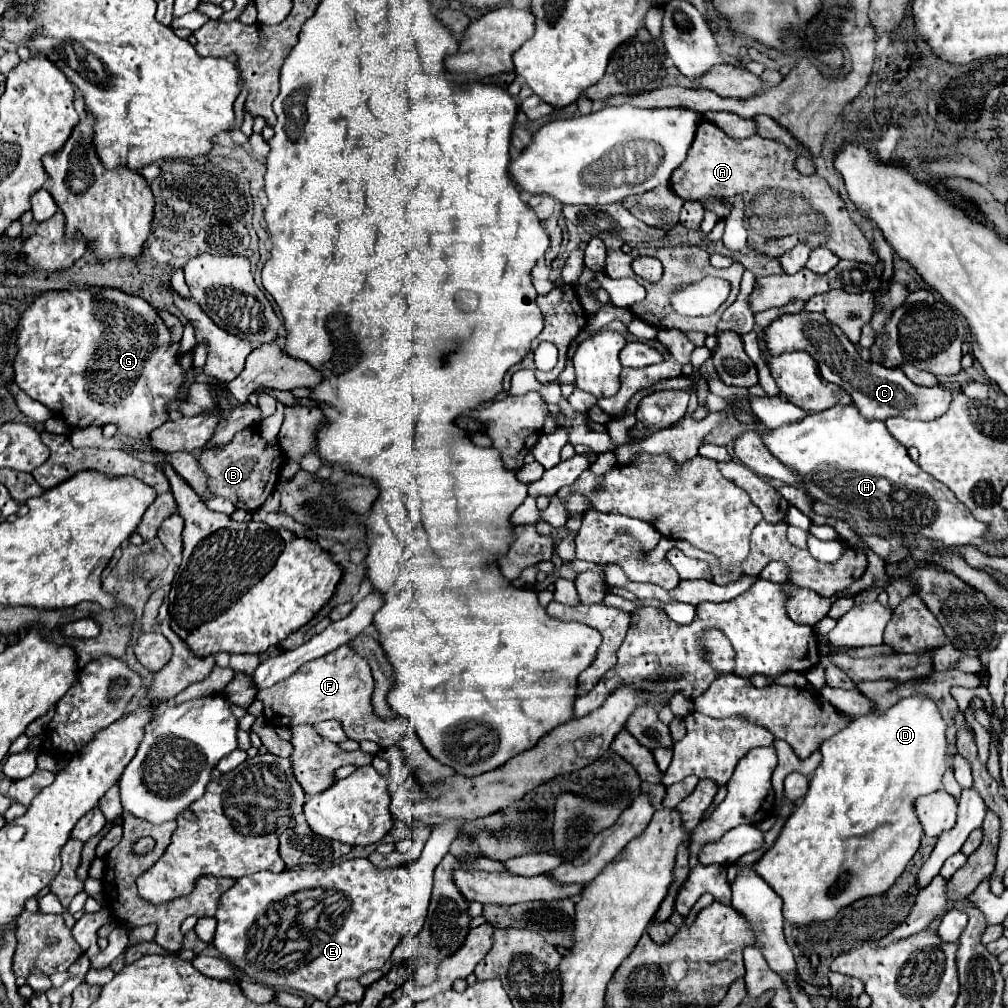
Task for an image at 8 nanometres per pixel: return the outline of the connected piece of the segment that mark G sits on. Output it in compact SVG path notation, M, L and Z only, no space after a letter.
M71 287L63 293L43 293L21 315L19 353L13 365L15 383L71 427L103 427L107 423L117 423L121 433L147 441L149 433L167 421L169 403L177 399L187 373L177 365L177 345L171 345L169 337L171 333L163 319L145 299L117 289L79 291Z

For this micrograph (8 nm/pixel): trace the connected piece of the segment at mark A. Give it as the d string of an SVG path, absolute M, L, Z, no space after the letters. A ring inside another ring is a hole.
M699 121L697 125L697 133L693 139L693 145L689 147L687 159L681 163L681 167L677 167L671 175L671 191L681 197L683 201L701 201L701 199L725 199L727 203L733 205L735 197L741 195L745 201L745 229L749 231L747 237L747 247L755 249L757 253L767 255L769 259L777 259L783 253L787 253L795 241L807 241L811 249L815 247L825 247L829 251L833 251L839 259L853 259L859 263L867 263L867 265L875 265L877 263L877 255L871 249L871 243L865 239L865 235L859 231L859 227L849 219L849 213L845 209L843 199L829 187L829 183L819 177L819 175L801 175L795 169L795 159L797 153L793 149L789 149L785 143L781 141L773 141L773 139L765 139L759 135L747 137L747 139L731 139L725 133L721 133L721 129L709 121ZM771 189L779 191L781 197L769 197Z

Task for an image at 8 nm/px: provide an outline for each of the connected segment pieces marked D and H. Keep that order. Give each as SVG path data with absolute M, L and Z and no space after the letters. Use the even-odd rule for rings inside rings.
M915 695L901 699L881 717L869 713L853 719L845 729L821 743L823 759L813 771L807 795L789 815L775 845L753 863L753 871L783 899L783 917L789 923L799 927L825 923L857 899L883 895L905 871L911 861L907 853L917 853L923 835L913 801L939 791L941 777L947 765L953 763L953 757L947 759L945 729L947 725L937 705L923 695Z
M837 405L837 407L827 409L827 411L821 411L821 413L817 413L817 415L807 415L807 417L803 417L803 419L797 421L797 423L781 425L779 429L765 429L765 427L763 427L763 429L761 429L761 437L763 437L763 443L767 445L767 449L769 449L785 467L789 467L791 471L795 471L795 473L801 477L801 487L803 487L805 495L807 495L813 503L819 501L819 503L831 505L833 509L845 511L845 513L853 515L855 519L863 519L863 521L875 523L881 531L903 533L903 535L907 535L907 537L925 537L925 539L931 539L931 541L935 541L935 543L939 543L939 545L969 545L969 543L973 543L975 539L981 539L983 533L985 533L985 529L989 529L985 523L977 521L977 519L969 513L969 509L965 509L965 505L957 503L955 497L953 497L953 493L951 493L941 481L937 481L937 479L931 477L929 473L921 471L919 465L909 459L907 449L905 449L899 441L895 441L895 439L889 435L889 431L887 431L887 427L885 427L883 421L869 421L869 423L867 423L867 421L861 417L861 413L859 413L859 409L857 409L855 405Z

